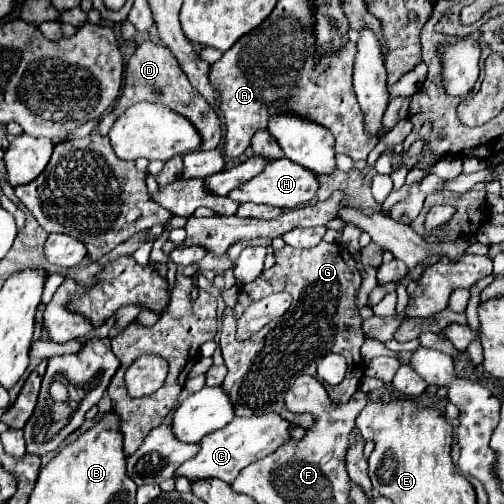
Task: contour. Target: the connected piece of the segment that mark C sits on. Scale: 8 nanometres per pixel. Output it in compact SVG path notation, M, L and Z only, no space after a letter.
M264 412L262 416L234 418L224 428L206 434L200 440L200 452L192 460L180 464L176 476L186 476L188 480L220 478L232 482L242 468L268 456L270 452L276 452L282 444L286 444L286 440L290 440L290 422L276 412Z

